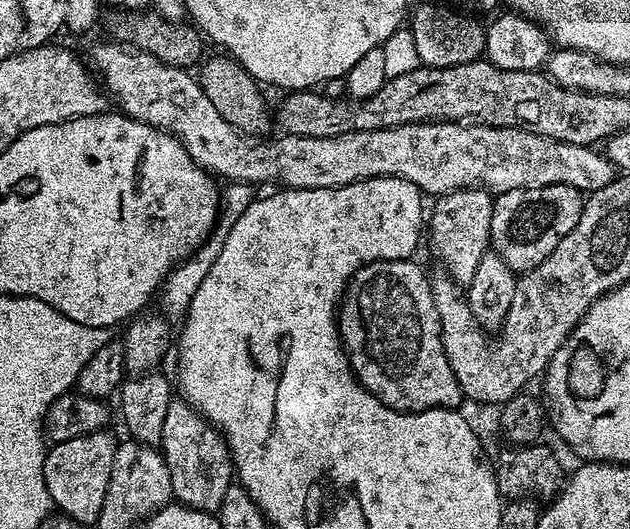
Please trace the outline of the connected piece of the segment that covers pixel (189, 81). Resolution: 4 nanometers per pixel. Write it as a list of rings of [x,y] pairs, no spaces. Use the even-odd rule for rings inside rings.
[[[115,41],[112,42],[100,42],[92,50],[91,65],[107,97],[111,101],[113,98],[120,105],[117,107],[128,117],[174,135],[200,167],[220,180],[253,184],[280,182],[276,184],[289,190],[309,190],[345,186],[360,182],[363,178],[401,178],[410,180],[410,184],[414,184],[425,195],[439,196],[467,186],[479,186],[496,194],[505,194],[514,188],[546,188],[546,184],[570,184],[570,188],[591,192],[604,190],[606,184],[610,184],[614,177],[612,163],[601,151],[600,154],[596,151],[599,149],[592,146],[559,142],[553,138],[538,136],[529,130],[519,130],[516,126],[514,128],[485,126],[473,124],[468,120],[415,122],[381,130],[355,130],[349,134],[339,134],[329,138],[307,138],[293,134],[272,138],[273,136],[244,134],[238,128],[226,124],[222,116],[218,116],[218,111],[214,108],[214,104],[210,104],[199,81],[193,75],[191,78],[188,75],[191,73],[185,67],[166,64],[147,50],[125,48]]]

